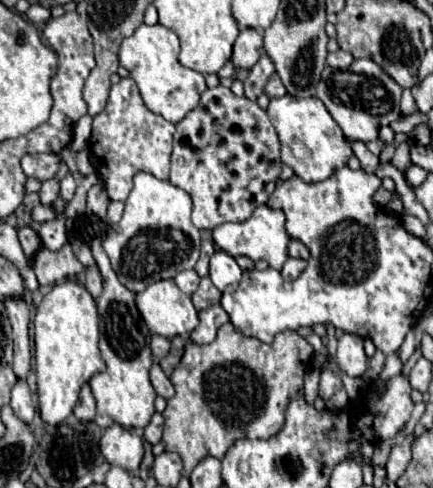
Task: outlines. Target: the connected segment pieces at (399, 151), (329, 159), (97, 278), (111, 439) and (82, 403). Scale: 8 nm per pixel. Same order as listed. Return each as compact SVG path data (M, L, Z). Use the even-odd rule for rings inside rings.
M411 141L399 143L397 149L395 149L395 155L393 155L393 159L391 159L391 163L397 165L397 169L401 169L401 173L405 173L405 169L413 165L411 159L409 159L409 149L411 149L411 145L413 145Z
M283 95L279 99L271 99L267 107L267 115L277 129L279 141L281 141L281 161L289 165L297 177L301 177L305 183L319 183L329 179L339 167L345 167L353 155L353 149L347 141L341 129L337 129L337 123L333 117L329 117L329 111L317 97L297 99L293 95ZM297 139L305 145L303 153L297 153L291 149L291 141Z
M87 267L87 279L85 279L85 287L87 291L97 299L101 295L101 289L103 289L103 279L101 279L101 273L97 267Z
M117 423L105 429L101 437L101 453L109 465L117 465L125 471L137 471L143 459L143 439Z
M85 383L79 393L79 403L75 405L75 417L81 423L89 423L95 417L95 397L91 393L91 387Z

